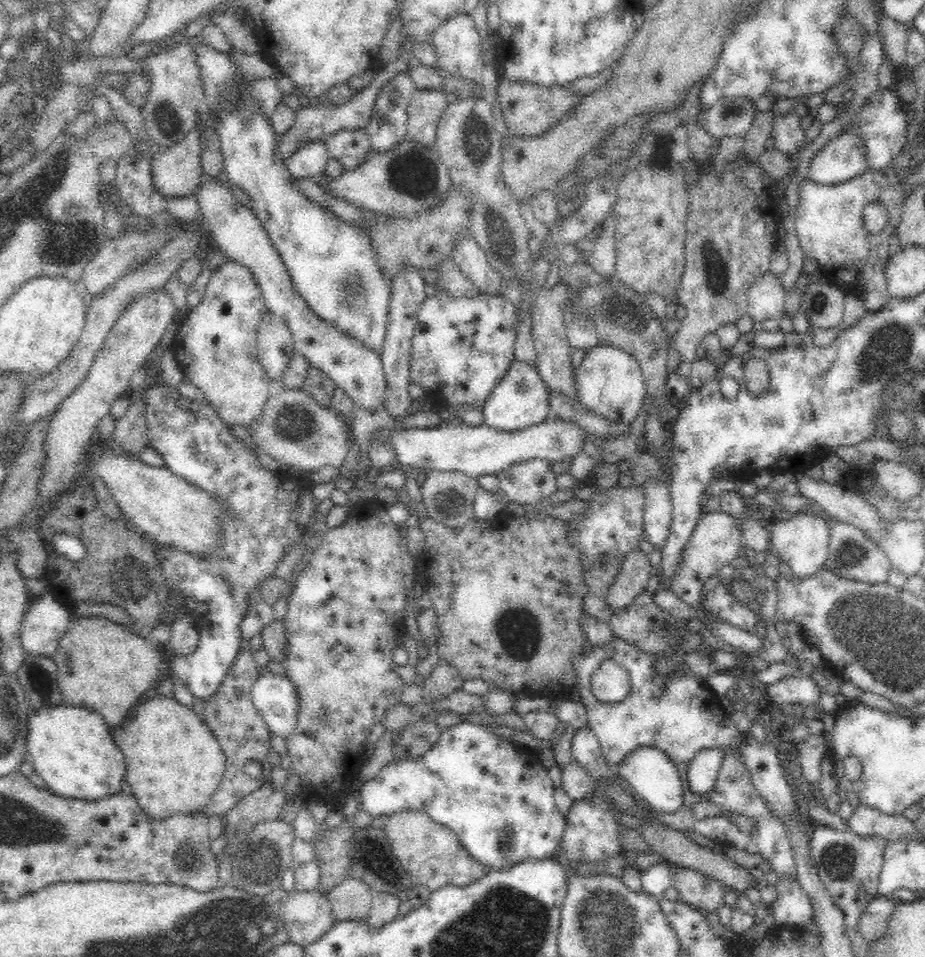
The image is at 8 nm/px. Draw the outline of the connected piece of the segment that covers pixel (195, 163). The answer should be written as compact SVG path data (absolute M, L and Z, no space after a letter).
M192 128L186 138L182 138L174 146L164 146L162 154L148 156L154 160L152 168L152 182L158 196L192 196L198 190L198 184L202 182L204 168L202 168L202 142L200 142L200 130Z

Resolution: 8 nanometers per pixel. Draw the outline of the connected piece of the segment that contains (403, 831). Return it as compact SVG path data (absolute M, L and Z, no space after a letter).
M398 810L384 820L386 840L392 844L392 852L400 866L416 880L418 886L428 886L430 890L452 886L468 886L486 874L484 864L470 856L460 844L458 834L444 824L434 824L424 810Z

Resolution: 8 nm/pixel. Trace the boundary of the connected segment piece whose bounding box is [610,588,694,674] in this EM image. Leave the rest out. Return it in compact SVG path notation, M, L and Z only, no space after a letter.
M648 588L646 592L642 592L640 596L634 598L634 602L630 602L628 606L624 606L622 610L618 610L612 620L610 620L610 628L614 630L614 634L620 640L626 640L628 644L634 644L638 650L642 650L644 654L652 654L652 658L656 658L656 670L660 670L660 674L672 674L672 664L680 664L686 662L688 654L684 654L684 642L690 640L690 636L694 634L686 624L688 620L678 620L678 616L670 616L668 612L662 612L658 608L658 604L654 602L656 594Z

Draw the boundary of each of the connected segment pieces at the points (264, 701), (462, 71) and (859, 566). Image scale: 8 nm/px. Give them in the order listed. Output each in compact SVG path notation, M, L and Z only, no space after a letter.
M264 672L252 686L252 702L272 734L290 738L296 732L300 698L296 684L286 676Z
M456 14L452 18L448 18L446 22L442 22L432 36L432 46L436 52L436 62L438 62L438 70L440 72L448 72L456 78L470 78L474 82L478 82L480 76L484 76L484 60L482 60L482 44L480 44L480 36L478 30L474 28L474 18L470 14Z
M834 524L832 532L830 532L830 558L826 560L824 568L832 570L834 574L842 576L842 578L852 578L858 582L866 582L866 584L888 584L890 580L890 560L888 556L878 548L878 544L874 540L868 538L866 532L862 532L856 526L850 524Z

